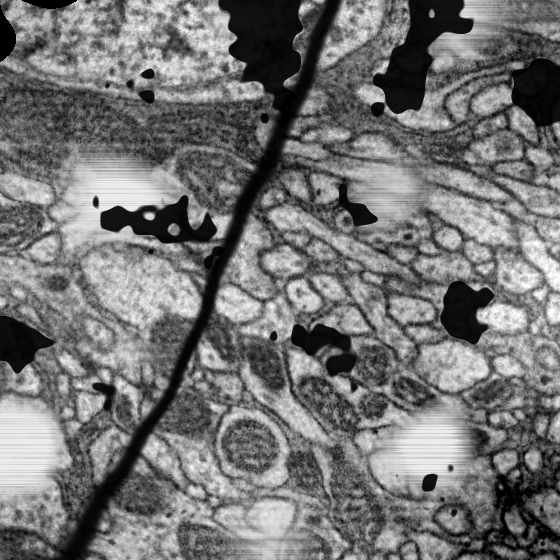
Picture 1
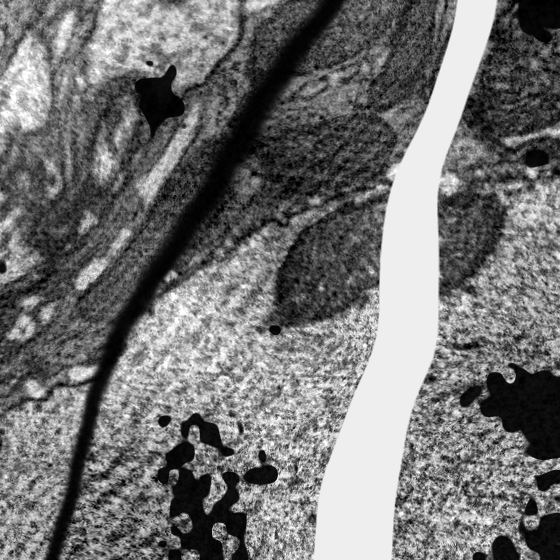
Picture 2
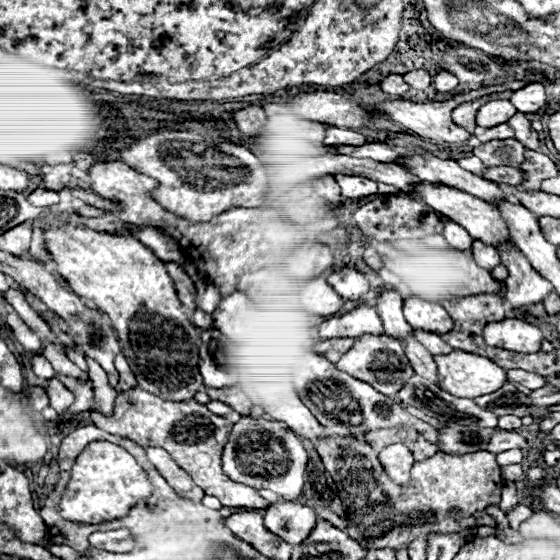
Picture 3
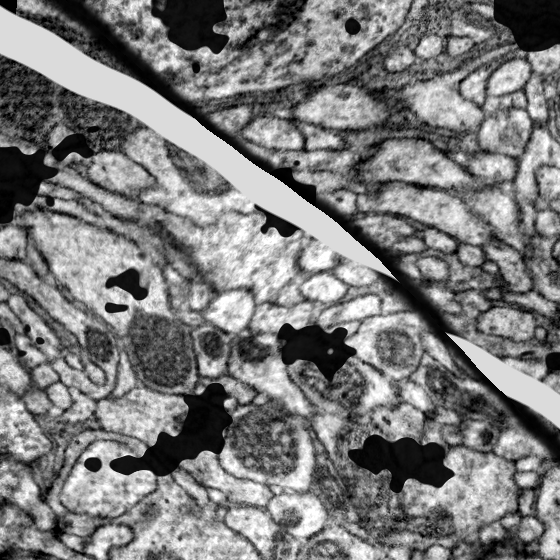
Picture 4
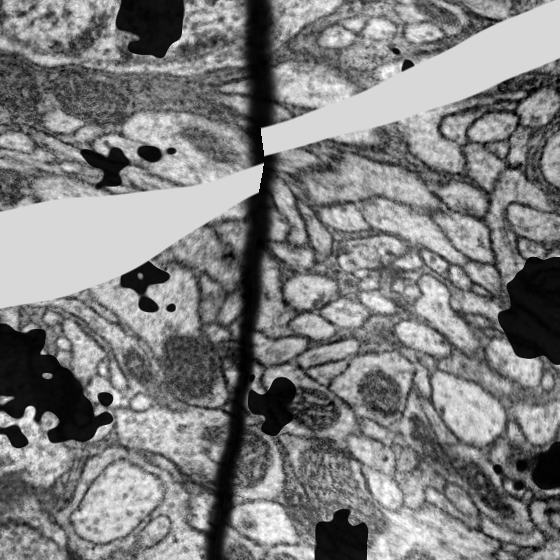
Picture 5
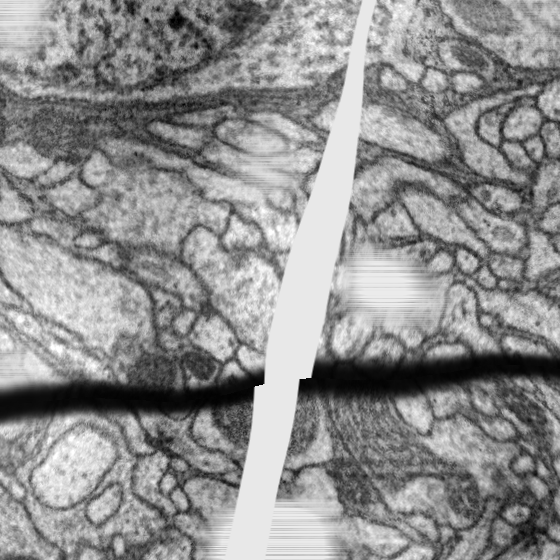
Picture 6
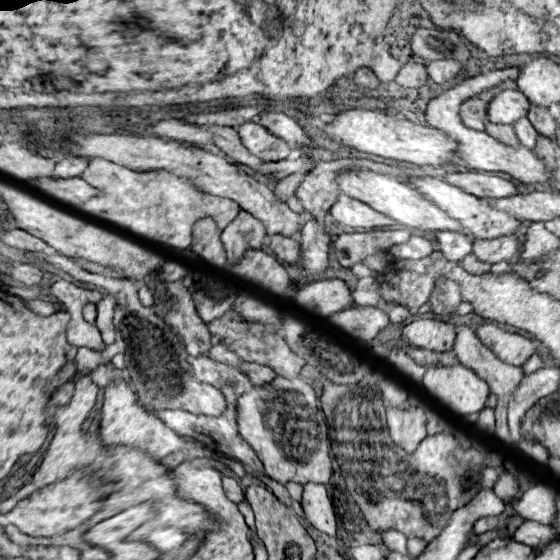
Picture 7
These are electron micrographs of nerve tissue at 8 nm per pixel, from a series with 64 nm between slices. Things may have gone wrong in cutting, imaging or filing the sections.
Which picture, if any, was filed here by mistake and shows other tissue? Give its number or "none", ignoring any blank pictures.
2

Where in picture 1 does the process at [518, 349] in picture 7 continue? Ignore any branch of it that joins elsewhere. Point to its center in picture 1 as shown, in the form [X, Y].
[501, 318]

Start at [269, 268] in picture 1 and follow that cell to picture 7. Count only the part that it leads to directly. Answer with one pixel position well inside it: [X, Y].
[321, 299]

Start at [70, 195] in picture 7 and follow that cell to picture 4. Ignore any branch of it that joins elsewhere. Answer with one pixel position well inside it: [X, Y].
[107, 167]

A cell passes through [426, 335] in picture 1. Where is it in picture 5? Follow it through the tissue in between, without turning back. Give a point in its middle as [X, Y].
[376, 386]

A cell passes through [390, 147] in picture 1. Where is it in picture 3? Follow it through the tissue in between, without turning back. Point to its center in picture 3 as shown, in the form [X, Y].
[380, 152]

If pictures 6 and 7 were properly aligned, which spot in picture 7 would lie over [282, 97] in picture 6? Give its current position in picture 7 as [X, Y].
[294, 106]

